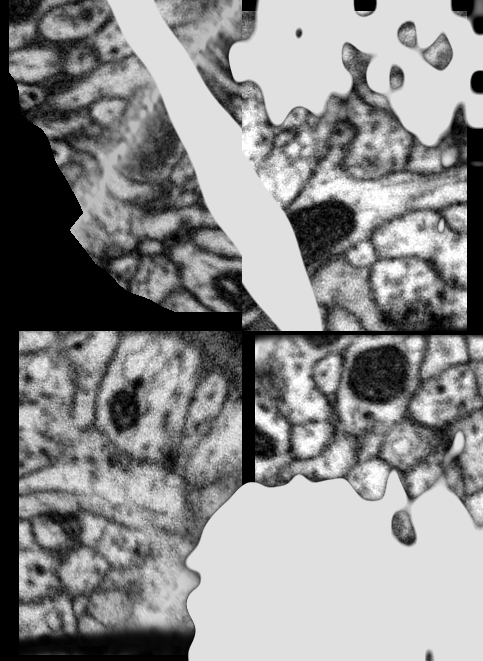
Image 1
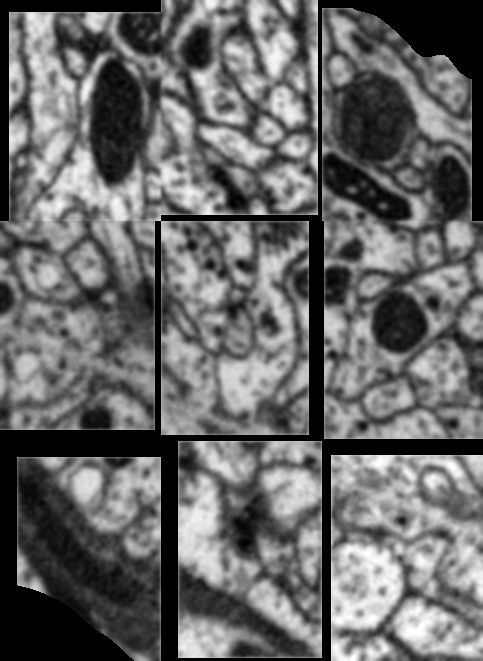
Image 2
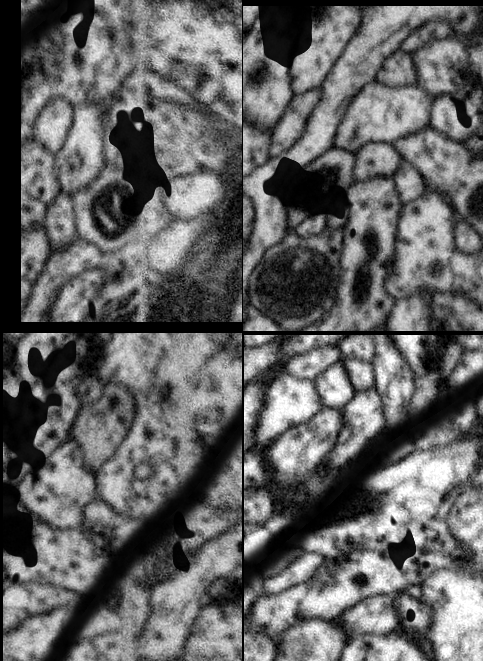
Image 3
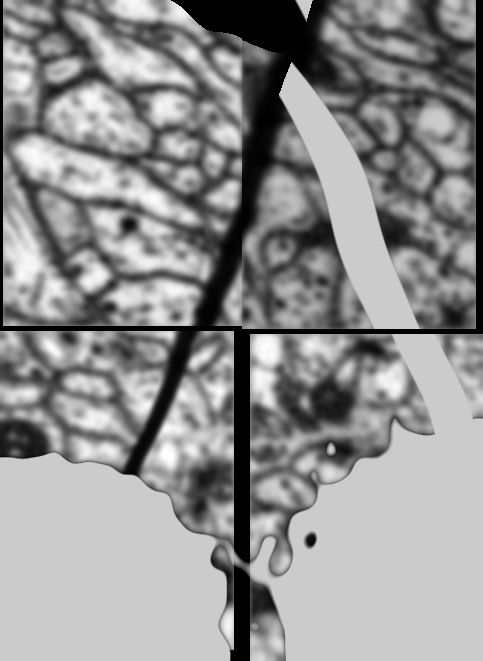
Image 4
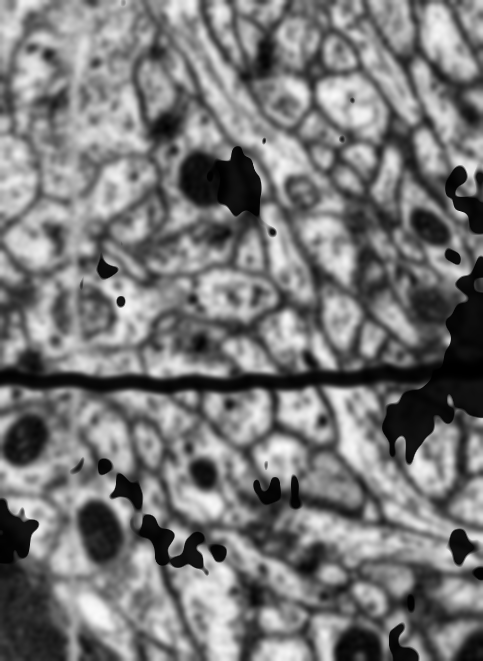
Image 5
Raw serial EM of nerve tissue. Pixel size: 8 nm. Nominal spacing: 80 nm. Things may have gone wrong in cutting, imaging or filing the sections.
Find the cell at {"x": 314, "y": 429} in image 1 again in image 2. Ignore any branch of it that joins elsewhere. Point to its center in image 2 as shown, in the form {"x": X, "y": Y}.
{"x": 428, "y": 245}

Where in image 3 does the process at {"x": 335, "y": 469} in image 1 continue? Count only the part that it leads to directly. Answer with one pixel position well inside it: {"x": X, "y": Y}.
{"x": 377, "y": 160}

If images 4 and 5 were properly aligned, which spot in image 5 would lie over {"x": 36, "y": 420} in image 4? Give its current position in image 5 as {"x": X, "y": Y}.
{"x": 121, "y": 519}

